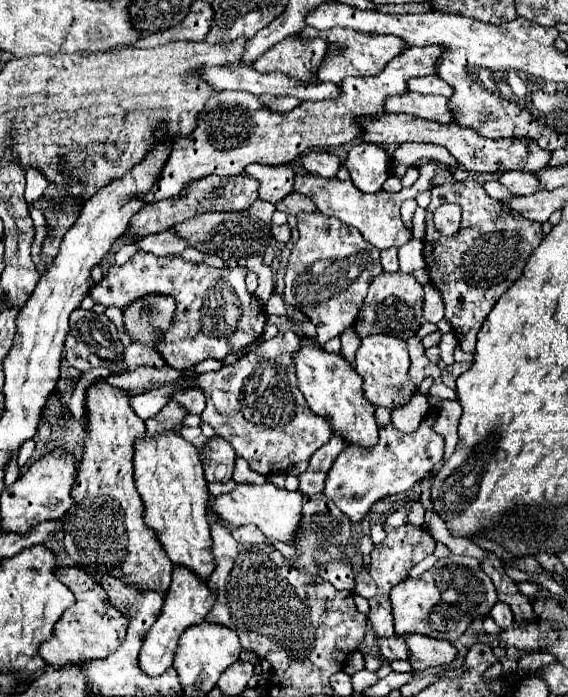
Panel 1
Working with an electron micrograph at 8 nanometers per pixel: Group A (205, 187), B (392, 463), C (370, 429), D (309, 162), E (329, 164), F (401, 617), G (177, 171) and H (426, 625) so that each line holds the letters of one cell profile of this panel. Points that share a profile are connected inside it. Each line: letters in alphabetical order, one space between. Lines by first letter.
A
B
C
D E
F H
G

